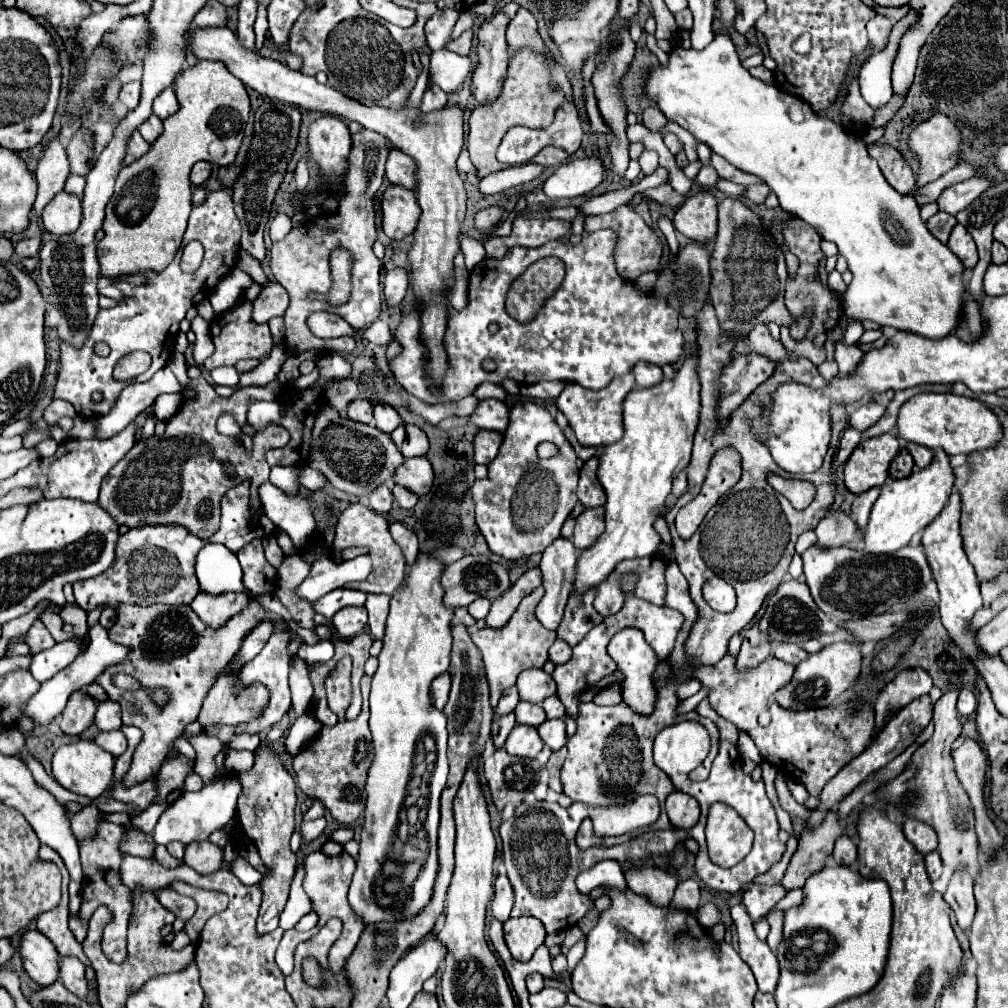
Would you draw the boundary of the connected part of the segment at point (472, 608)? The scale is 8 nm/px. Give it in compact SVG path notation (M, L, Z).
M479 598L479 600L475 600L473 604L469 604L467 608L469 608L469 614L471 614L475 620L483 620L483 618L489 614L491 602L489 602L487 598Z

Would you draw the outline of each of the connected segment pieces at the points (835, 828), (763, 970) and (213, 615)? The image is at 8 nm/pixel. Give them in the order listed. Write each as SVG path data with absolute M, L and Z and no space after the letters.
M829 812L825 822L815 832L803 828L803 832L799 836L799 848L793 854L789 868L781 882L787 892L791 892L795 888L803 888L805 880L813 872L817 872L819 868L825 866L825 860L831 856L833 844L843 834L843 830L845 828L841 826L837 812Z
M743 904L731 906L731 918L739 934L739 954L755 974L761 992L773 992L779 980L779 962L767 942L759 940Z
M199 592L191 602L191 608L205 624L217 628L223 626L233 614L241 612L247 604L249 598L241 592L225 592L221 596L209 596L207 592Z

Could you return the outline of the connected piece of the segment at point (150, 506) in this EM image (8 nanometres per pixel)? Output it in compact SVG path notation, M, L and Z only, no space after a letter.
M173 352L173 356L169 358L167 366L173 370L173 374L177 376L177 380L183 386L189 386L189 388L199 392L197 398L183 402L181 410L171 420L167 420L167 430L165 430L163 436L139 440L125 454L125 458L105 476L105 480L101 484L101 494L99 494L97 504L105 512L109 512L117 524L127 524L129 528L137 528L141 524L169 524L169 522L175 522L175 524L183 524L197 538L209 538L219 528L219 502L221 502L223 494L229 488L241 484L245 478L249 478L251 484L267 482L269 480L269 464L265 462L265 452L269 448L273 448L273 446L275 448L283 448L289 442L289 432L285 428L269 426L263 432L255 434L255 438L253 438L253 454L247 456L245 448L237 444L235 436L221 436L217 432L215 422L217 422L221 412L229 410L229 412L233 412L235 420L243 426L247 422L247 404L249 404L249 400L263 400L263 398L273 400L273 398L279 398L281 384L279 384L279 380L275 380L275 384L267 384L267 386L241 388L229 400L225 400L225 398L217 396L213 386L209 386L203 376L199 376L197 380L191 380L187 376L185 358L183 358L181 352Z

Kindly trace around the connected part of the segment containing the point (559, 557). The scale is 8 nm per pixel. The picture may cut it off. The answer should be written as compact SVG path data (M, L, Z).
M557 538L543 552L539 568L543 574L545 596L539 602L535 614L539 622L549 630L557 630L561 624L567 598L573 590L577 556L577 548L565 538Z

